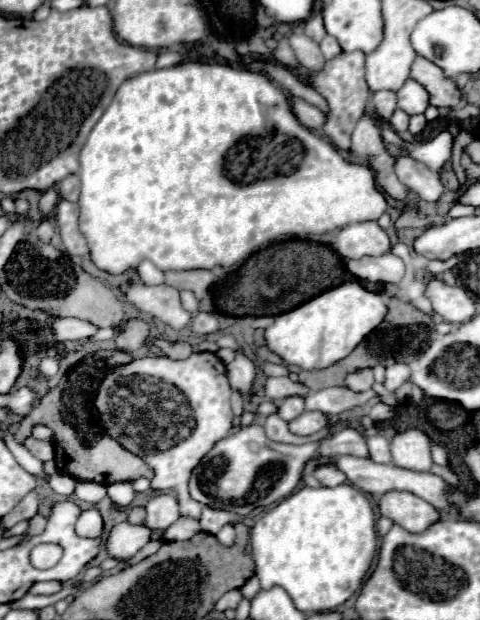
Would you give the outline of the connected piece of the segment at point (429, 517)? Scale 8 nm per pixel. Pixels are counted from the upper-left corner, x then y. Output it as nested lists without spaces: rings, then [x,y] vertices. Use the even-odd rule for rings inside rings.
[[[387,492],[379,502],[379,512],[391,518],[395,524],[405,528],[407,532],[423,532],[429,524],[441,520],[441,514],[435,506],[413,496],[411,492]]]

